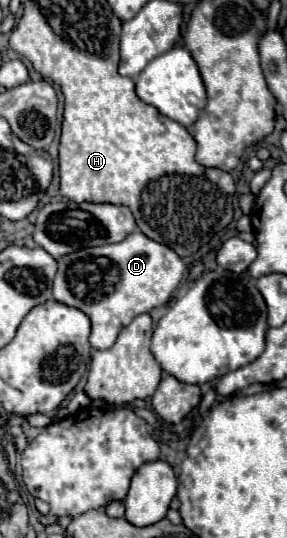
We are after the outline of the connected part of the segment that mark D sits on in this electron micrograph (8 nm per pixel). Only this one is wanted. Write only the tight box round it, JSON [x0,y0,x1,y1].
[53,232,185,350]

